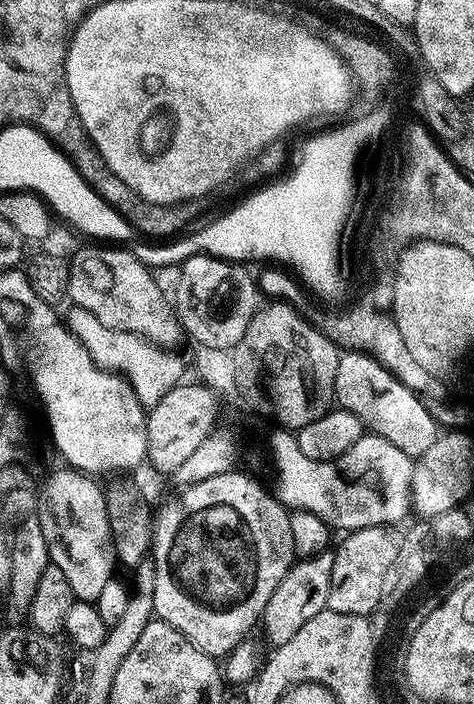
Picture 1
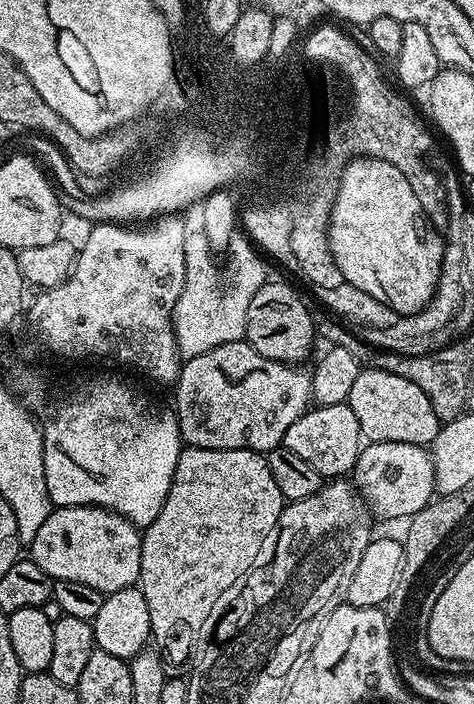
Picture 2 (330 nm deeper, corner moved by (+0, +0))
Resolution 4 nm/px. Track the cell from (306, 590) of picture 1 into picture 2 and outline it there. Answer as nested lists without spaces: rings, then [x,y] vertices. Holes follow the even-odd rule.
[[[378,440],[368,442],[361,447],[360,456],[350,473],[351,483],[354,485],[360,497],[368,506],[368,511],[373,517],[384,520],[396,520],[399,516],[410,518],[418,514],[427,504],[432,503],[436,492],[436,479],[434,478],[434,466],[427,447],[419,444],[407,444],[406,442],[390,442],[389,440]]]

